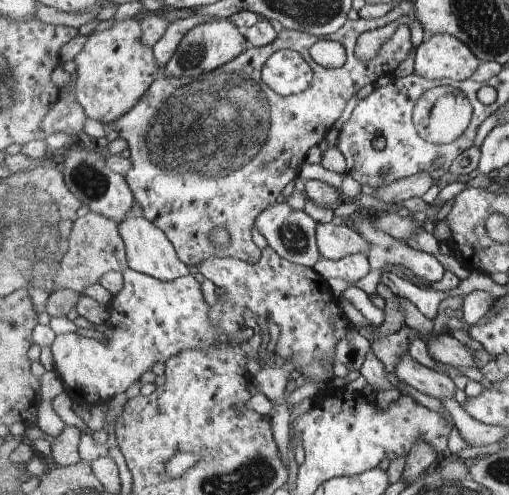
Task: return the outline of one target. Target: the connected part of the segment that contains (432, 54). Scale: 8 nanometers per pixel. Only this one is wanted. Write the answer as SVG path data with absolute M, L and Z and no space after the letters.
M438 34L416 48L413 72L431 81L456 85L471 79L481 61L460 38Z

